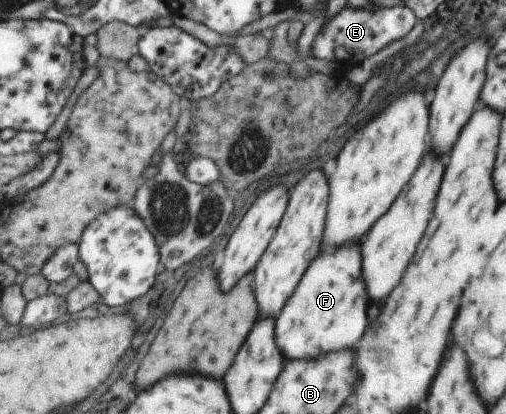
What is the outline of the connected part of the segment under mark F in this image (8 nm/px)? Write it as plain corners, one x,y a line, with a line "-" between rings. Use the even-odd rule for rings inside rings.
360,243
323,249
322,253
309,264
310,271
306,271
306,275
301,275
302,283
297,283
298,291
294,291
294,295
290,296
286,311
282,311
282,315
274,318
278,319
278,347
286,351
288,359
314,359
328,351
350,349
354,347
354,343
362,337
366,329
368,297
364,293
366,289
360,277
360,271
362,271

